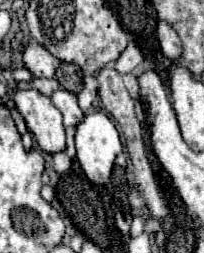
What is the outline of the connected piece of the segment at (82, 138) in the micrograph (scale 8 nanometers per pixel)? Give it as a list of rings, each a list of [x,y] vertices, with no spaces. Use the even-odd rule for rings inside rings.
[[[101,110],[85,114],[75,132],[75,146],[85,176],[93,184],[107,184],[111,180],[115,156],[123,148],[111,118]]]

